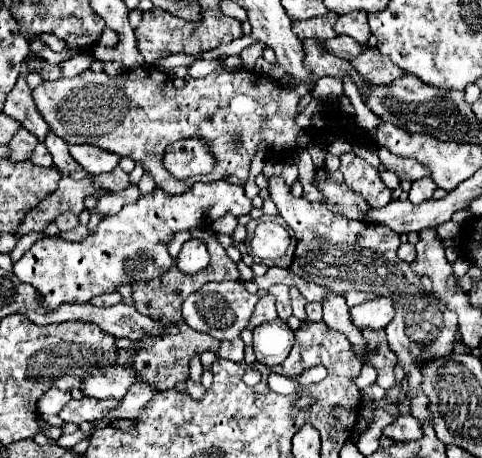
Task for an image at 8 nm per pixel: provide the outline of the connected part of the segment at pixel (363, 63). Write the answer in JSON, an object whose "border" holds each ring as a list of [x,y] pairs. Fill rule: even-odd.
{"border":[[[378,49],[364,51],[358,59],[352,61],[352,65],[362,77],[366,77],[366,79],[370,79],[372,83],[378,83],[378,85],[390,85],[390,81],[406,75],[386,55],[378,53]]]}

